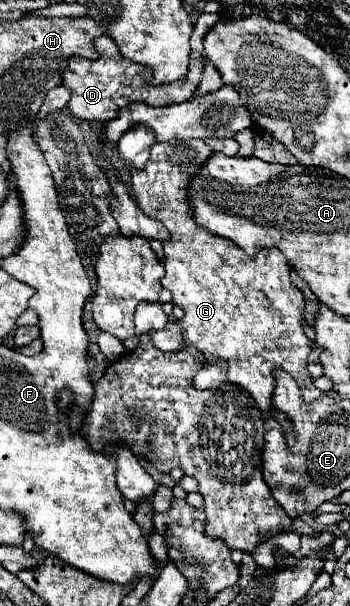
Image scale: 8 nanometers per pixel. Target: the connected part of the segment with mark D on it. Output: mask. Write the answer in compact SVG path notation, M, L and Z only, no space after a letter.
M100 36L94 40L94 48L100 54L98 60L88 60L82 56L72 56L68 58L68 68L62 74L62 84L72 90L72 98L68 102L68 110L74 118L80 120L98 120L98 122L108 122L116 116L116 112L132 102L144 102L148 106L168 106L168 104L180 104L192 98L200 76L202 76L202 62L198 60L198 54L192 52L192 62L190 62L190 72L178 82L172 84L162 84L162 86L152 86L148 84L150 80L150 70L126 60L120 56L116 42L110 36Z

